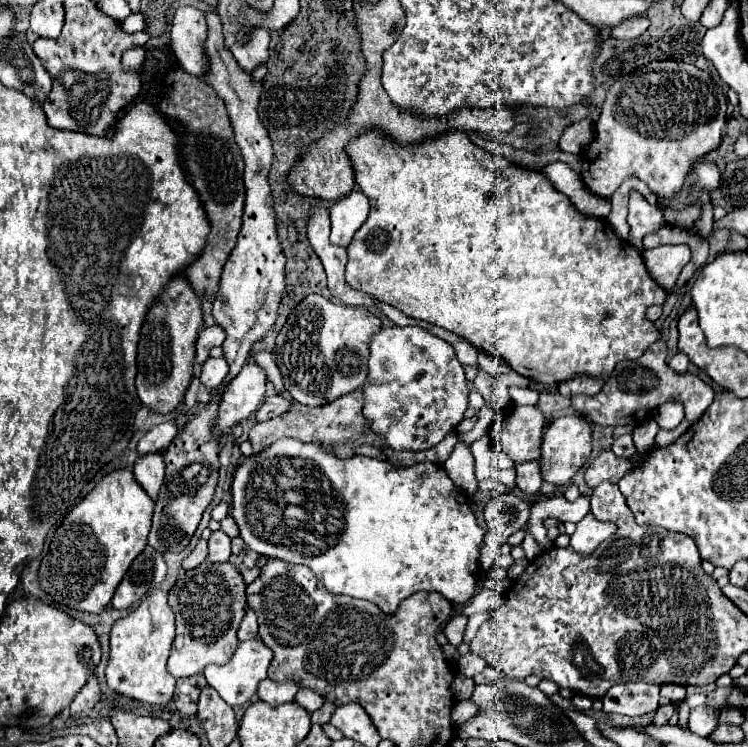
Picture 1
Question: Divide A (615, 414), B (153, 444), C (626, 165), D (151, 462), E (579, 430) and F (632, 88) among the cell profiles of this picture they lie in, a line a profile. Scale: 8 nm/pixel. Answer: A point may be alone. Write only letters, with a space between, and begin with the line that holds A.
A
B
C F
D
E

